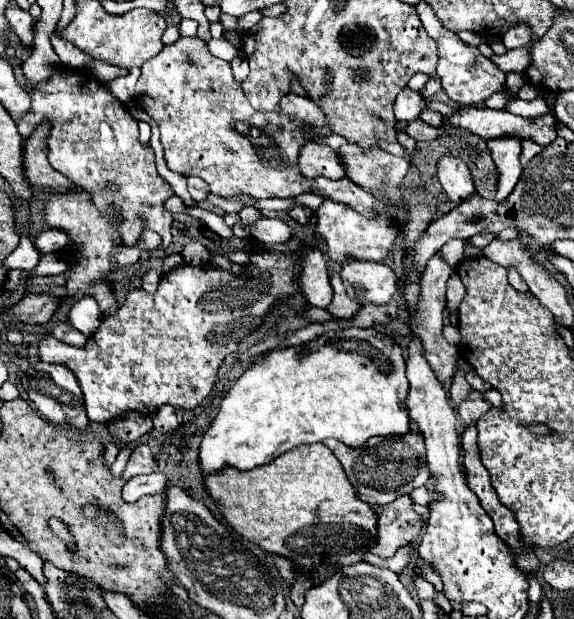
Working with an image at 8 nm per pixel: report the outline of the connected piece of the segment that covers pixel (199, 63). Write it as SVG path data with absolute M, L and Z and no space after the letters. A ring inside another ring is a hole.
M180 37L142 65L142 75L136 83L136 101L160 125L160 141L168 169L186 177L196 175L204 179L214 195L272 199L296 197L312 191L324 199L356 209L366 219L376 219L378 213L386 215L394 219L396 227L404 233L404 259L426 233L428 225L438 217L436 205L418 203L414 209L402 205L404 217L396 219L390 213L390 201L370 195L348 177L338 181L324 177L318 181L302 181L298 169L294 169L300 145L308 143L308 139L300 135L300 121L310 121L314 125L314 129L306 129L308 133L328 135L330 131L322 129L322 111L310 99L294 93L282 97L280 113L260 113L252 109L240 83L232 77L230 63L210 55L204 41L198 37Z

